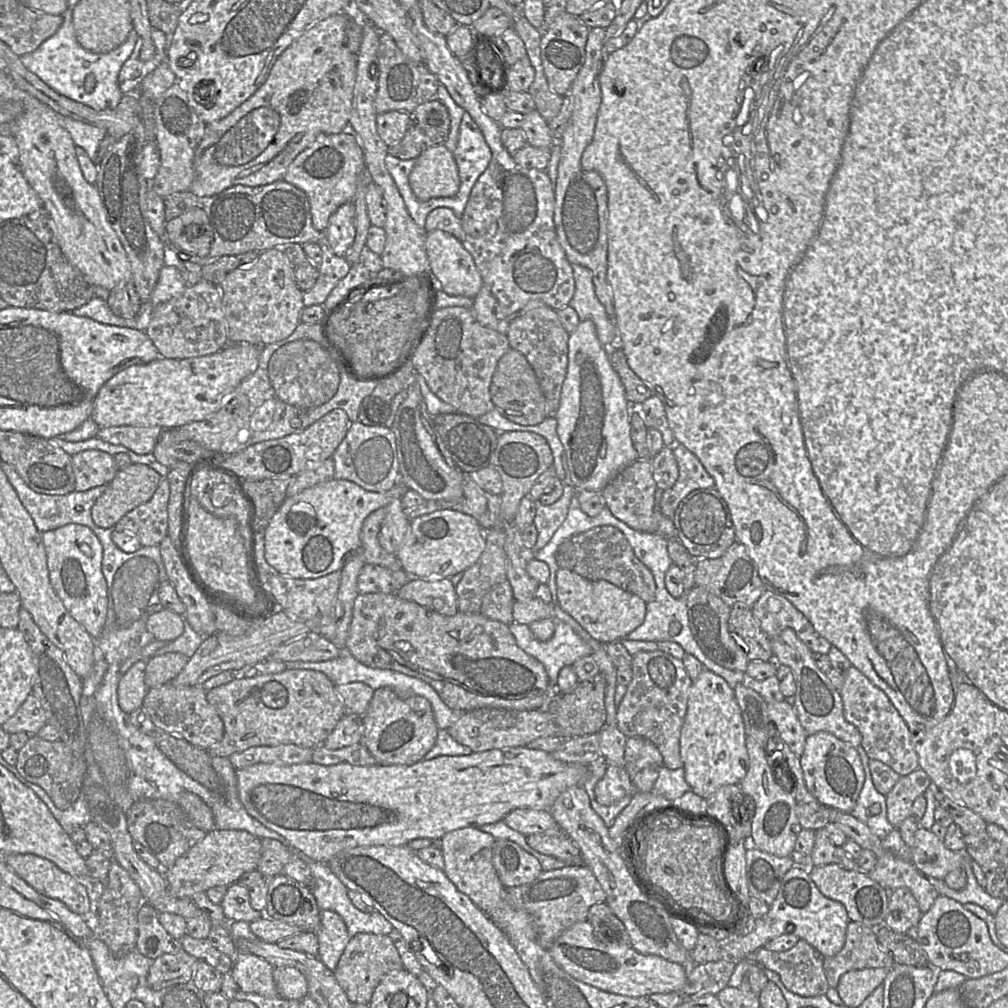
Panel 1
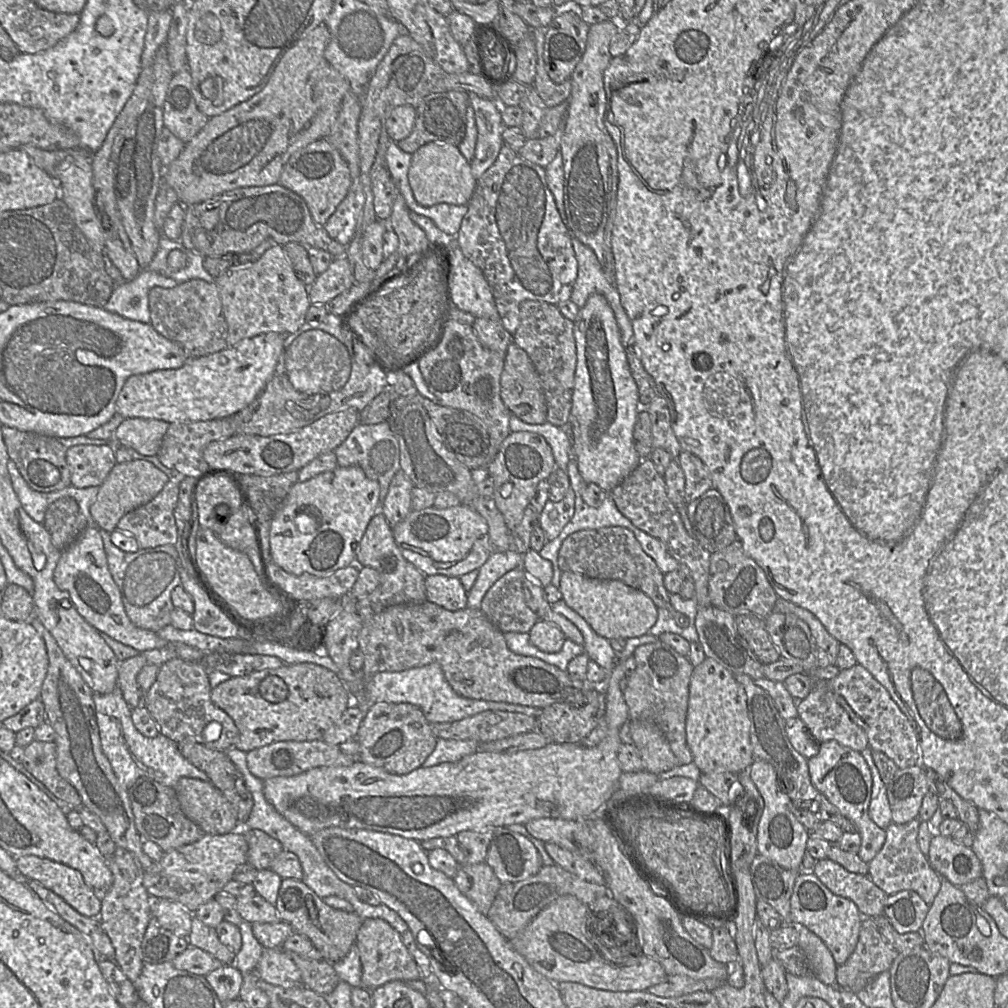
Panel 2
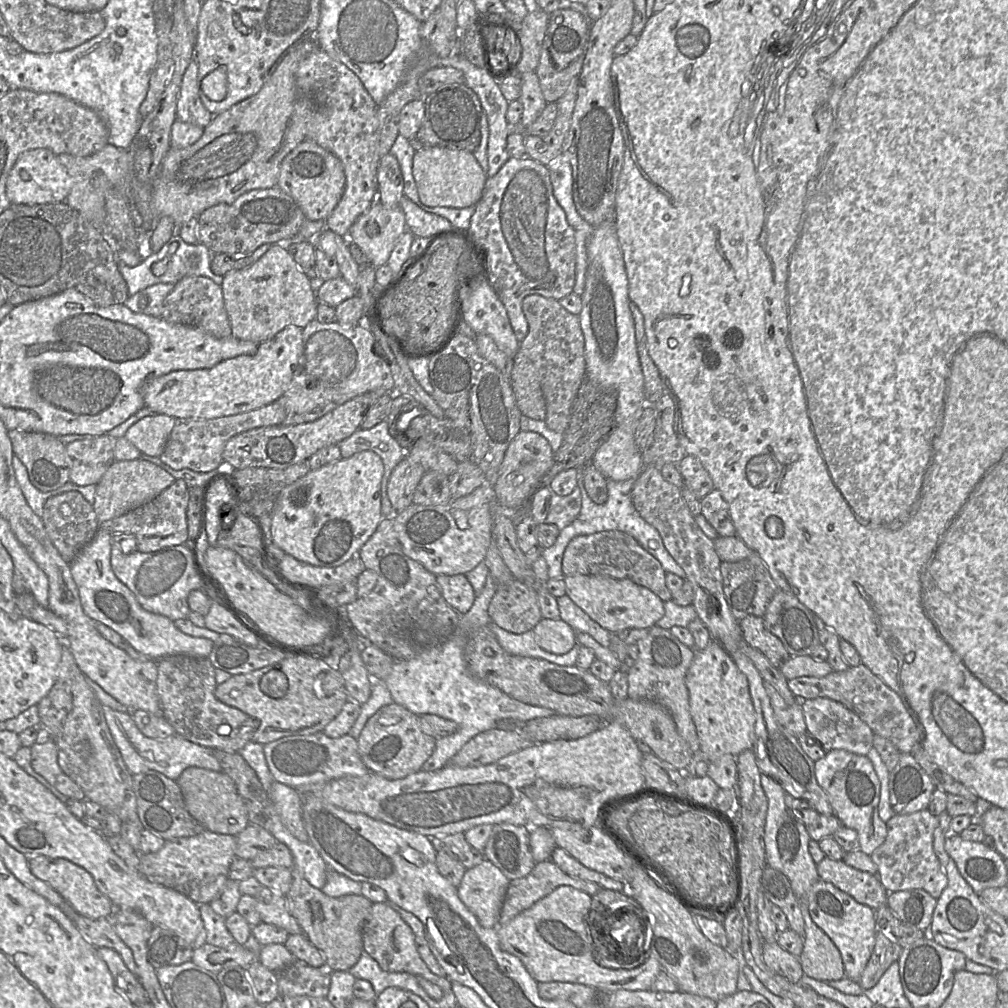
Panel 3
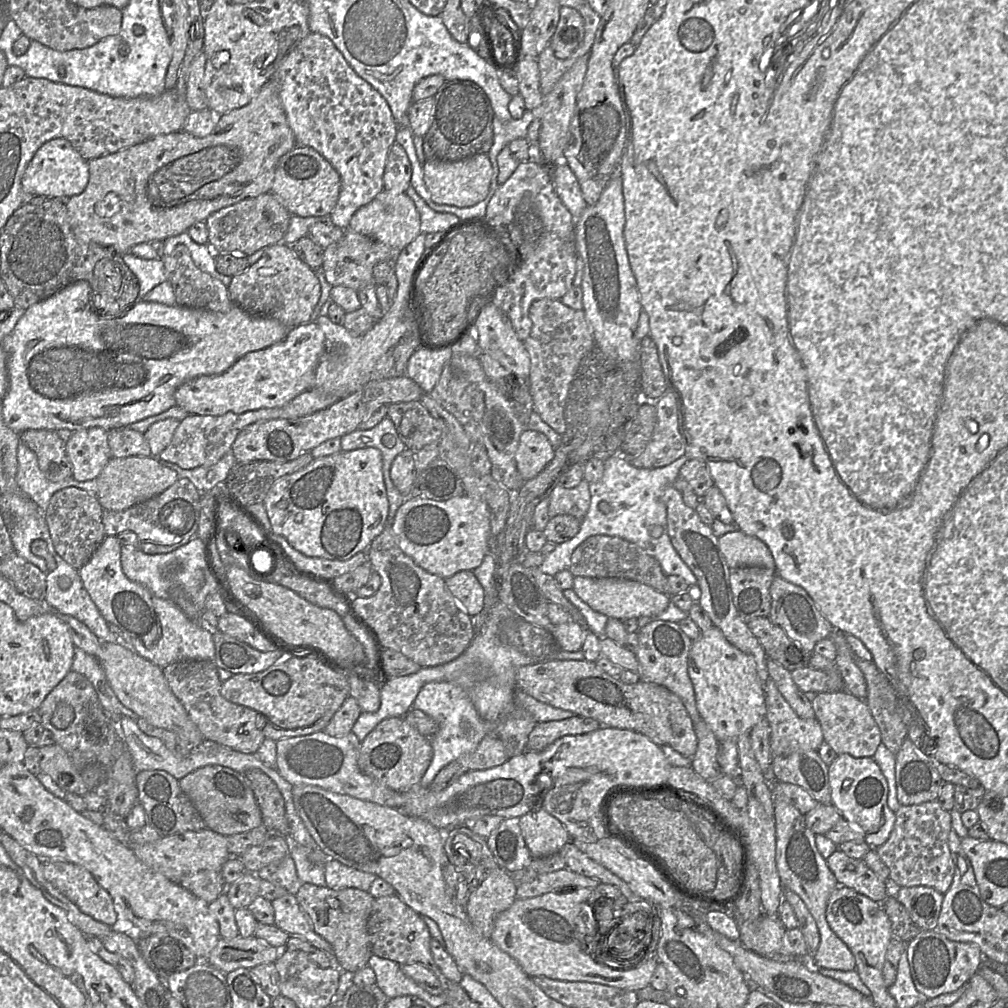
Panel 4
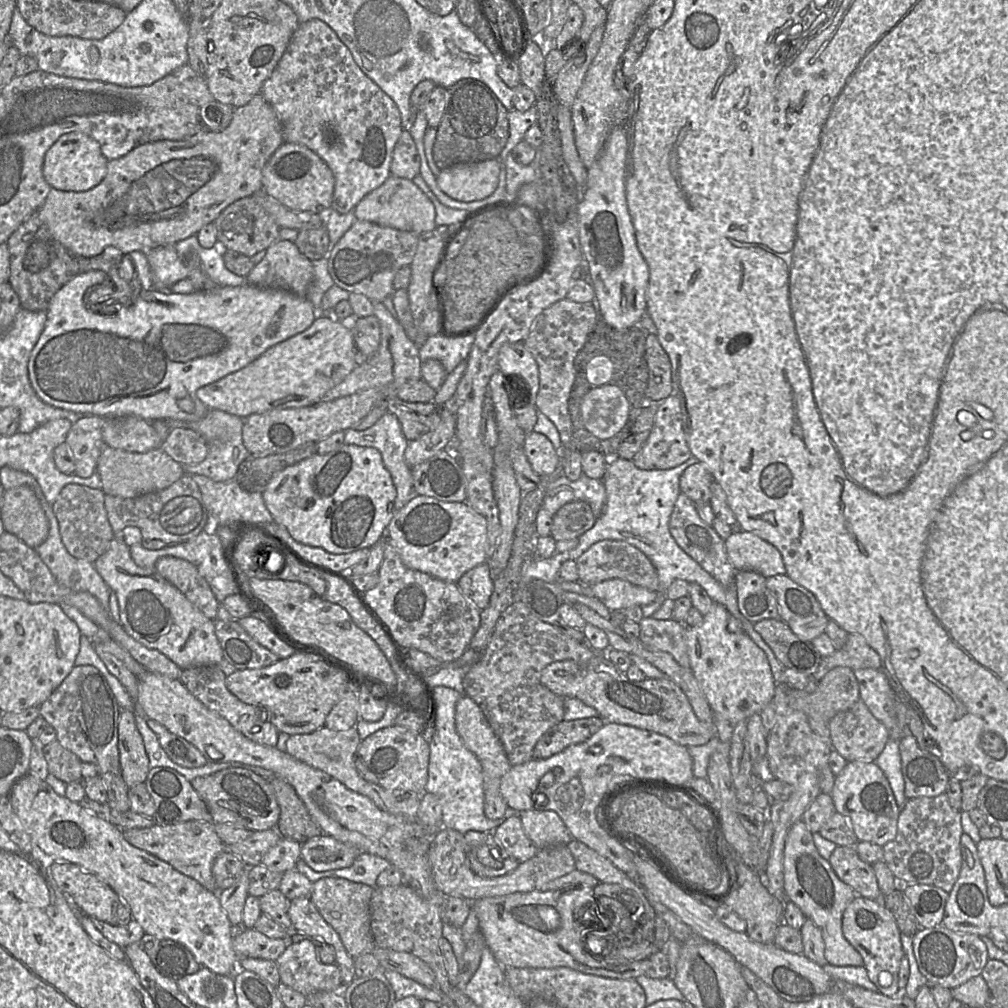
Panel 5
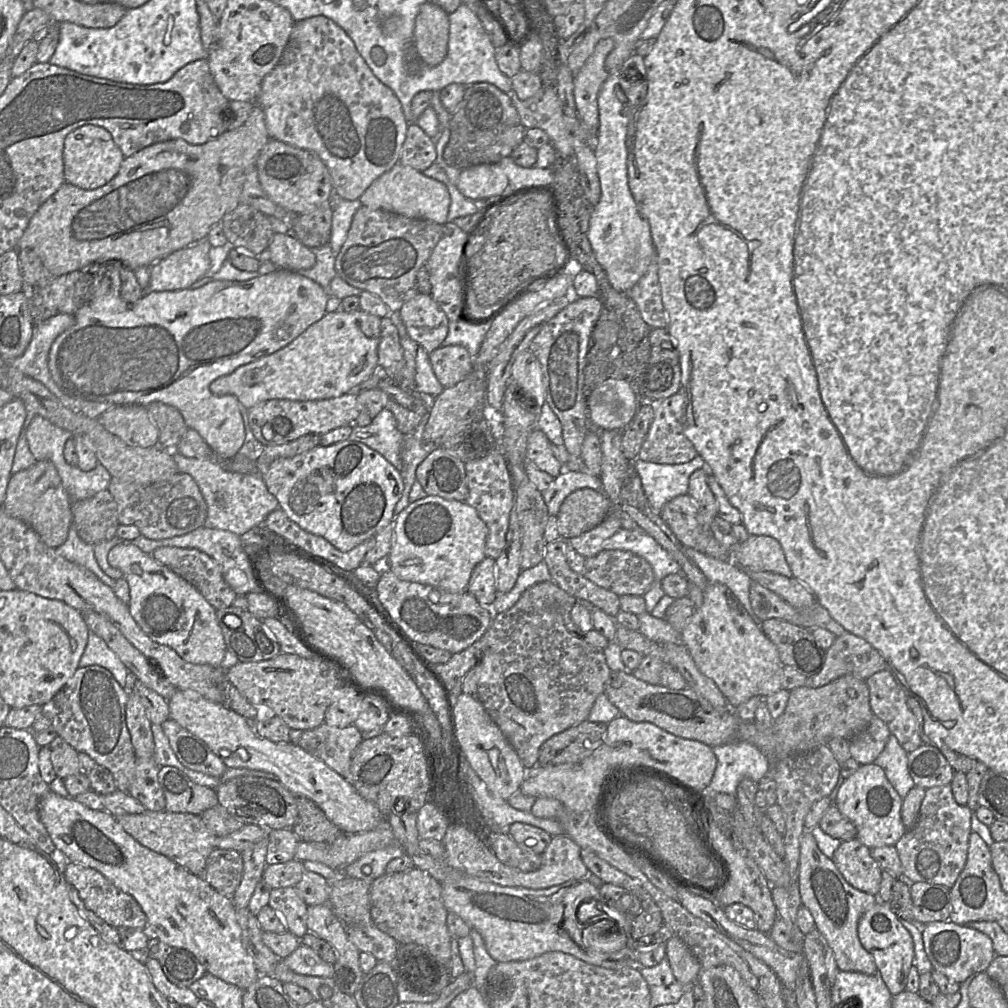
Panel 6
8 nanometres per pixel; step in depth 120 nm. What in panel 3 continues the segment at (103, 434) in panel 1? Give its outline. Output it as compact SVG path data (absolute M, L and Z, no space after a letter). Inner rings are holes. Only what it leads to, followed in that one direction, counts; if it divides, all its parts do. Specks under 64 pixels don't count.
M153 414L134 423L124 437L142 453L159 457L166 447L175 423L174 417Z

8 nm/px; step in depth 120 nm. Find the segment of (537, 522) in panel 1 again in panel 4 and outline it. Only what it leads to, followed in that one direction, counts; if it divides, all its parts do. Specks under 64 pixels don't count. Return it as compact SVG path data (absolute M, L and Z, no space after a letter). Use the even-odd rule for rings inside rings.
M584 479L574 488L557 484L549 494L549 517L568 514L583 520L591 501L589 487L590 483Z

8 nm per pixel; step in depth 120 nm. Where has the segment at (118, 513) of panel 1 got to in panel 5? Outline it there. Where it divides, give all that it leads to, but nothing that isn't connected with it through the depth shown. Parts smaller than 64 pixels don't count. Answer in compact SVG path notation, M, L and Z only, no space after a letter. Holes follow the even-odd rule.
M105 445L96 470L105 494L124 498L136 497L145 493L167 488L184 475L182 464L171 458L160 447L146 453L128 452Z

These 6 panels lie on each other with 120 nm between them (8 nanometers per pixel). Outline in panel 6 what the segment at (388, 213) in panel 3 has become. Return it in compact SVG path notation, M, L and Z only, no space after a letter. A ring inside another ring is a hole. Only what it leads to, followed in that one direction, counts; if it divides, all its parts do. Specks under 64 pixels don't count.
M397 162L364 191L361 204L371 209L382 209L410 218L420 218L444 225L451 202L448 188L442 182L425 176L416 169Z

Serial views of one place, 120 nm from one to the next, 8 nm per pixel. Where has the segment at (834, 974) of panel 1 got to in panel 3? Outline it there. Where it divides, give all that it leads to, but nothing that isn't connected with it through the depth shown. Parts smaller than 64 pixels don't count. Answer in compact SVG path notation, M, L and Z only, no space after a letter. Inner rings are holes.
M882 931L875 935L875 945L858 984L864 989L874 987L890 965L897 961L903 947Z

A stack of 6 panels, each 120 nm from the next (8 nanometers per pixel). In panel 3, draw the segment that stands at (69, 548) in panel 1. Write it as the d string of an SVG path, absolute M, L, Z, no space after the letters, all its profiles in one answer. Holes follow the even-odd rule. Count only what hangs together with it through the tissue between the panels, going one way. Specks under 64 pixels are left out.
M99 527L91 541L69 563L85 614L112 628L148 659L159 660L170 655L208 658L214 645L210 639L185 634L171 619L145 610L131 590L116 577L110 563L112 537L112 533Z

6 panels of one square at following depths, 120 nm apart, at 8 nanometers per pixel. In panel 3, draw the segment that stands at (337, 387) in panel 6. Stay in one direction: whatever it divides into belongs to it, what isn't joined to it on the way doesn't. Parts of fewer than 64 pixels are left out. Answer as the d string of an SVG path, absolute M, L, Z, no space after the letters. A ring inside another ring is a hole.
M288 325L273 338L262 342L253 355L239 355L224 360L211 368L177 370L148 381L142 388L145 407L154 414L175 419L214 419L248 412L269 405L280 398L289 388L301 356L303 328Z

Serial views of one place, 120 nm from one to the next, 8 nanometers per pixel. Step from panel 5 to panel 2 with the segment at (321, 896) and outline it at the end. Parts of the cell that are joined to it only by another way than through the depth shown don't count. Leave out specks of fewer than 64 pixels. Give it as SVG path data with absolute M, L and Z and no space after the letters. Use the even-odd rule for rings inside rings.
M293 878L282 879L274 905L280 920L291 925L295 932L307 937L331 965L349 953L363 923L357 913L328 906L302 880Z

